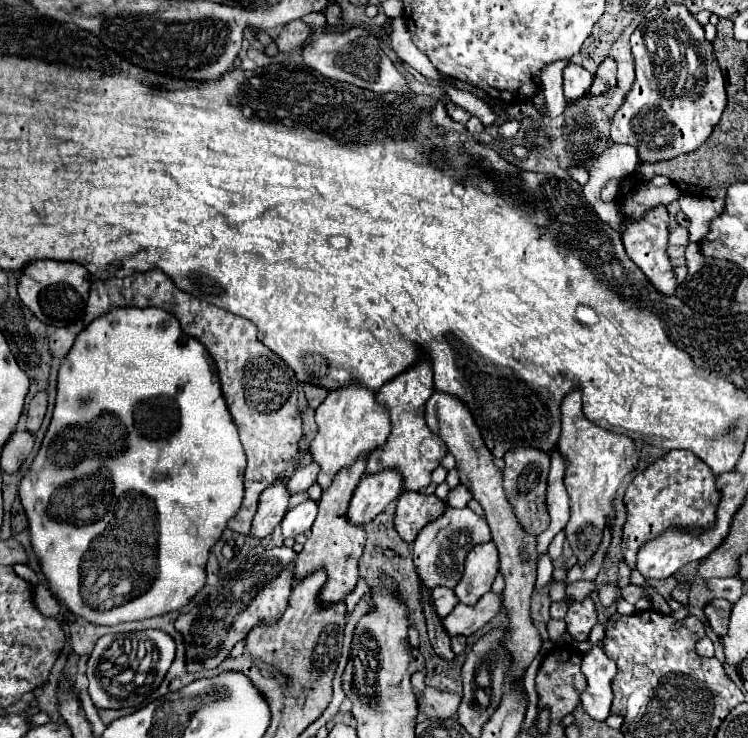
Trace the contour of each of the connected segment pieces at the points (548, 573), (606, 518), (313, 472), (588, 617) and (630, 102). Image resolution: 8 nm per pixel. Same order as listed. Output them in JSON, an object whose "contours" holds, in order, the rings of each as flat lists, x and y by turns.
{"contours":[[[549,554,542,555,538,560,535,591,539,591,548,584,548,581,552,578,553,570,552,560]],[[572,391,568,399,562,401,562,435,558,441,558,451,566,461,564,485,570,497,570,521,564,533,572,553,578,557,578,565,584,567,598,551,604,529,612,527,614,523,612,501,626,473,634,471,638,463,636,443,626,435,610,435,608,431,594,427,594,423,582,415,582,399,578,391]],[[308,463,306,467,300,467,288,483,290,495,296,495,296,493,302,493,302,491,310,489,316,481,316,475,318,475,318,467,314,467,314,463]],[[582,599,582,601,574,601,568,607,568,613,564,617,566,621,566,633,576,639,576,641,586,641,590,635,590,629,596,625,596,609,592,599]],[[662,5,654,7,646,15,646,19,632,33,630,41,636,61,636,79,610,123,610,139,614,143,624,141,634,145,644,163,678,157,686,151,698,149,708,139,726,107,724,77,712,51,712,43,704,39,702,25,684,5]]]}

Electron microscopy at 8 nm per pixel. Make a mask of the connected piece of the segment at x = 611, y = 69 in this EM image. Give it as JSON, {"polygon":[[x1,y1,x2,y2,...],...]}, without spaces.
{"polygon":[[606,57,594,75,590,95,602,95,606,89,614,85,616,85,616,61,612,57]]}

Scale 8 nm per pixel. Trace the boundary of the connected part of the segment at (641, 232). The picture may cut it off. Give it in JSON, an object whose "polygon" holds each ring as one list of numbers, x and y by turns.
{"polygon":[[656,205,648,213,644,213,640,219,624,221,624,231,622,231,622,241,624,241,628,257,644,271,644,275,650,279,650,283,658,291,662,291,664,295,672,295,676,289,674,267,672,267,668,251,666,251,668,249,668,237,670,237,668,221,670,221,670,217,668,217,666,205]]}

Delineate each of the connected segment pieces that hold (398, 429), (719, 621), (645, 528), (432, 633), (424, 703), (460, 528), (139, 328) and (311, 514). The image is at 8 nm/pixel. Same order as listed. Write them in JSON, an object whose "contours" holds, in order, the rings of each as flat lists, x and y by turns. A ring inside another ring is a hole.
{"contours":[[[422,359,410,371,394,377,390,383,386,383,386,387,382,387,382,391,378,391,376,403,390,411,392,433,388,441,378,451,374,451,374,455,370,455,366,465,366,475,394,469,402,475,402,493,404,491,420,493,424,487,430,485,432,471,440,465,442,457,446,455,446,445,442,443,442,439,438,439,426,427,424,409,430,393,434,393,434,383,432,383,432,369,426,359]],[[714,599,714,601,712,601,710,605,706,605,706,609,704,609,712,631,714,631,718,637,724,637,726,631,728,631,730,609,732,609,732,603,728,603,726,599]],[[682,449,666,453,654,465,634,477,624,495,628,517,622,539,622,553,630,569,636,569,636,553,640,545,656,537,660,531,664,531,664,527,690,527,698,531,714,523,714,513,720,499,714,481,716,477,712,471,706,469,704,463,690,451]],[[420,585,420,589,422,589,422,597,424,597,424,613,426,613,430,643,432,643,432,647,440,659,454,661,454,651,450,649,450,637,446,635,446,631,442,629,442,623,434,617,434,611,430,607,430,591,426,591,422,585]],[[426,687,424,695,420,695,420,707,426,717,448,719,448,717,456,715,456,707,459,707,461,699,461,694,444,693,444,691]],[[448,507,444,515,440,515,436,521,426,525,412,547,412,559,416,565,416,573,420,583,426,589,440,587,444,583,450,583,450,587,458,585,464,571,464,557,470,547,474,547,480,541,490,541,490,529,484,517,478,517,468,507,464,509,452,509]],[[116,307,116,309,110,309,110,311,108,311,108,313,104,313,104,315,100,315,100,317,96,317,96,319,94,319,94,321,92,321,92,323,90,323,90,325,88,325,88,327,86,327,86,329,84,329,84,331,82,331,82,333,80,333,80,335,78,335,78,337,76,337,76,341,74,341,74,345,72,345,72,349,70,349,70,351,68,351,68,355,66,355,66,357,64,357,64,359,62,359,62,365,60,365,60,371,58,371,58,387,56,387,56,389,58,389,58,393,56,393,56,405,54,405,54,413,52,413,52,421,50,421,50,427,48,427,48,431,46,431,46,435,44,435,44,441,42,441,42,447,40,447,40,451,38,451,38,455,36,455,36,457,34,457,34,461,32,461,32,465,30,465,30,469,28,469,28,473,26,473,26,475,24,475,24,479,22,479,22,483,20,483,20,487,18,487,18,495,20,495,20,501,22,501,22,507,24,507,24,511,26,511,26,515,28,515,28,523,30,523,30,543,32,543,32,547,34,547,34,551,36,551,36,555,38,555,38,559,40,559,40,565,42,565,42,571,44,571,44,575,46,575,46,579,48,579,48,583,50,583,50,589,52,589,52,591,54,591,54,595,56,595,56,597,58,597,58,599,62,599,62,603,64,603,64,607,68,607,68,609,70,609,70,611,72,611,72,613,74,613,74,615,80,615,80,617,84,617,84,619,86,619,86,621,90,621,90,623,96,623,96,625,116,625,116,623,126,623,126,621,138,621,138,619,148,619,148,617,156,617,156,615,164,615,164,613,170,613,170,611,176,611,176,609,182,609,182,607,184,607,184,605,186,605,186,603,188,603,188,601,190,601,190,599,192,599,192,597,194,597,194,595,196,595,196,593,198,593,198,591,200,591,200,589,202,589,202,587,204,587,204,581,206,581,206,571,204,571,204,567,206,567,206,561,208,561,208,551,210,551,210,547,212,547,212,545,214,545,214,543,216,543,216,541,218,541,218,539,220,539,220,535,222,535,222,531,224,531,224,527,226,527,226,523,228,523,228,519,230,519,230,517,232,517,232,515,234,515,234,513,236,513,236,511,238,511,238,507,240,507,240,503,242,503,242,495,244,495,244,483,242,483,242,481,244,481,244,467,246,467,246,457,244,457,244,449,242,449,242,443,240,443,240,439,238,439,238,431,236,431,236,425,234,425,234,421,232,421,232,417,230,417,230,413,228,413,228,407,226,407,226,403,224,403,224,397,222,397,222,391,220,391,220,383,218,383,218,373,216,373,216,367,214,367,214,363,212,363,212,359,210,359,210,353,208,353,208,351,206,351,206,347,202,347,202,343,198,343,198,339,194,339,194,337,188,337,188,335,186,335,186,333,184,333,184,331,182,331,182,327,180,327,180,323,178,323,178,319,176,319,176,317,174,317,174,315,170,315,170,313,168,313,168,311,162,311,162,309,158,309,158,307,146,307,146,309,140,309,140,307],[52,447,56,447,56,449,64,449,64,451,66,451,66,453,64,453,64,463,56,463,56,461,54,461,54,457,52,457,52,455,50,455,50,451,52,451]],[[306,499,304,503,290,509,280,523,284,537,296,537,300,533,306,533,316,519,316,511,318,511,318,503,310,501,310,499]]]}

